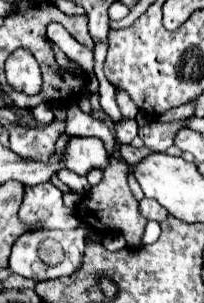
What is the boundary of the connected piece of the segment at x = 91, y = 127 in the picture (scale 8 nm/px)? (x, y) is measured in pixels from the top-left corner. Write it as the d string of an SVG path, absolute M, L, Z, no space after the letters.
M70 106L66 110L66 134L68 136L98 136L104 140L104 148L110 156L116 152L114 132L108 128L108 124L82 112L78 106Z

